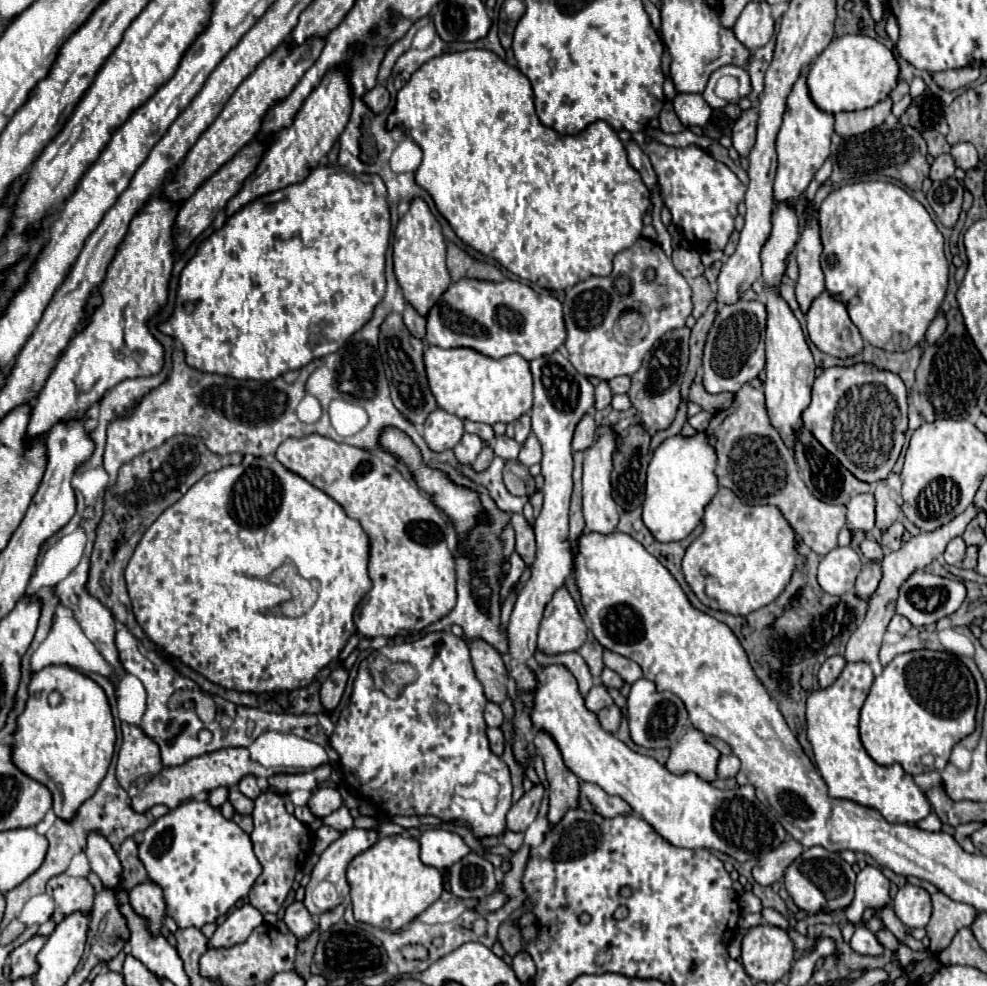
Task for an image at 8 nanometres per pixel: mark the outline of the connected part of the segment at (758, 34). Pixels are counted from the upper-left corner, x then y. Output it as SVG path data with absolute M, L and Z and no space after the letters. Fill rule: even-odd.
M750 1L740 13L734 33L750 51L764 47L774 33L772 7L764 1Z

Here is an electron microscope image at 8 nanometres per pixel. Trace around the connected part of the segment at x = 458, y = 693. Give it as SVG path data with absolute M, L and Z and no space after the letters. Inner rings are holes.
M434 631L426 633L418 641L386 645L386 657L394 661L412 663L418 671L416 681L402 691L398 699L388 699L382 691L376 691L370 677L370 661L376 653L366 657L354 679L354 691L348 709L344 709L338 717L334 737L330 737L332 749L340 755L340 767L344 773L344 781L354 795L370 799L378 809L390 815L434 815L442 821L464 819L472 825L472 833L480 839L486 835L502 835L506 829L506 813L512 805L512 783L508 765L490 751L486 737L486 721L484 707L488 699L484 697L482 685L474 675L470 651L464 639L456 637L452 631ZM476 773L488 773L500 783L500 795L496 803L496 811L486 815L480 803L468 803L454 795L456 783L472 783Z

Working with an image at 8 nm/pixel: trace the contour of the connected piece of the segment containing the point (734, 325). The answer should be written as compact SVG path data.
M738 301L718 309L704 347L704 387L708 393L738 391L744 383L758 377L764 369L764 323L766 307L762 301Z

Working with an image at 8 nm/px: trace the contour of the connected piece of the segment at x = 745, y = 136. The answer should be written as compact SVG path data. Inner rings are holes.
M748 109L742 113L742 117L736 121L736 125L732 129L732 145L740 157L748 157L750 149L754 147L756 119L758 119L756 109Z

